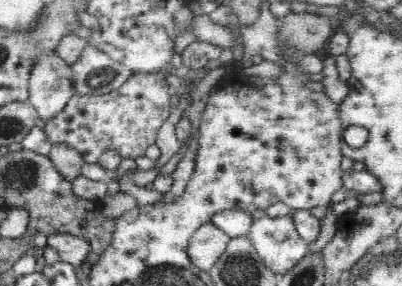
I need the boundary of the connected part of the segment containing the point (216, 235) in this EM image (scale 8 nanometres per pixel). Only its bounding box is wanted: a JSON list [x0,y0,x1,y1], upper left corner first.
[187,222,231,270]

